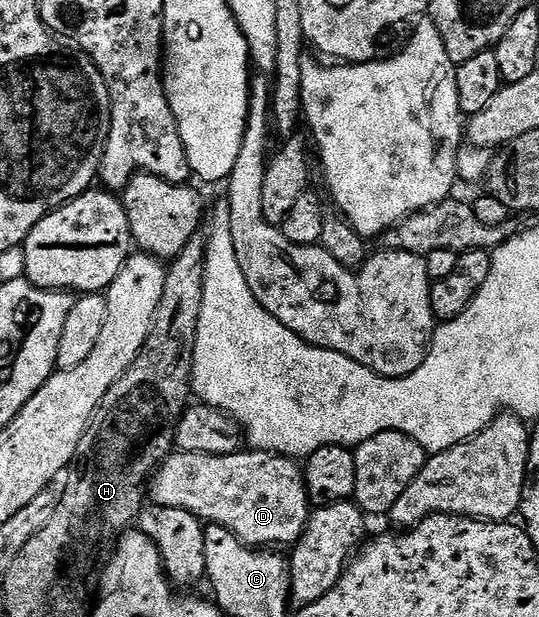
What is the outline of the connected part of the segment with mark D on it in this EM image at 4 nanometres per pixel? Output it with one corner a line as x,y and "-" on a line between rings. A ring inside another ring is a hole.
241,451
221,457
173,452
172,456
167,457
164,464
156,470
150,482
150,501
160,509
178,507
190,511
205,523
226,527
239,541
253,547
295,545
296,540
303,535
310,516
308,488
304,482
303,468
291,457
259,451

